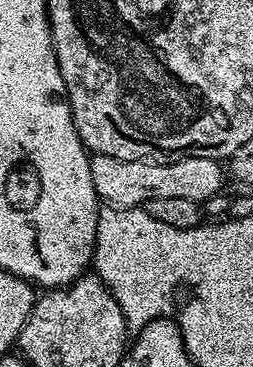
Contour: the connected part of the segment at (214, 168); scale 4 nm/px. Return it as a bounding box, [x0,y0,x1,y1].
[90,155,226,208]

